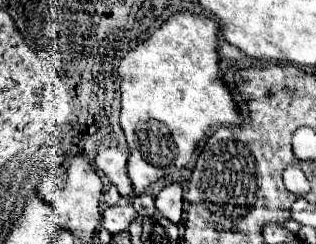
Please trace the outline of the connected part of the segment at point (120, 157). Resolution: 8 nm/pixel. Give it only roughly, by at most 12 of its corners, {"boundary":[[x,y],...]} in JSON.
{"boundary":[[106,149],[96,165],[128,201],[134,195],[126,175],[128,151]]}

